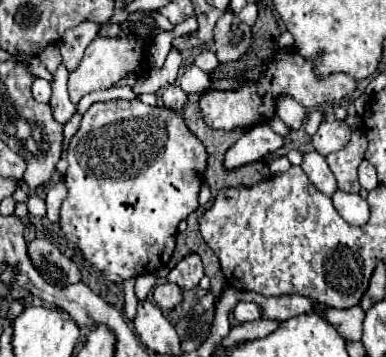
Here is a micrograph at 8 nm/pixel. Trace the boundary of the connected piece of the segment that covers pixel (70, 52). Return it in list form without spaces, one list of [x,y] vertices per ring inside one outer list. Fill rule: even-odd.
[[[81,22],[79,26],[75,26],[63,34],[59,46],[61,46],[63,64],[69,72],[73,72],[79,66],[85,48],[91,44],[93,38],[99,36],[99,32],[101,32],[101,24]]]

